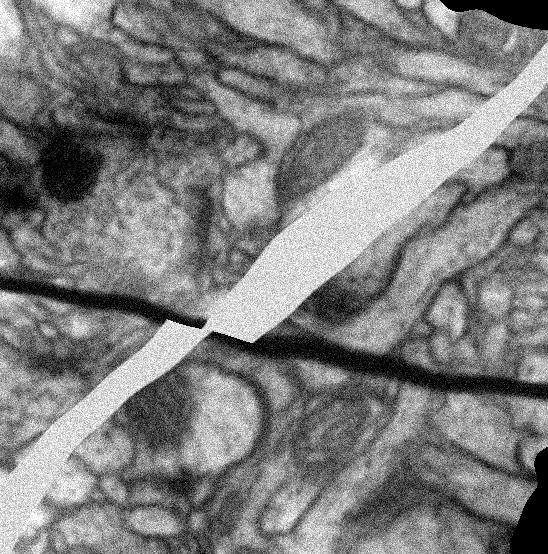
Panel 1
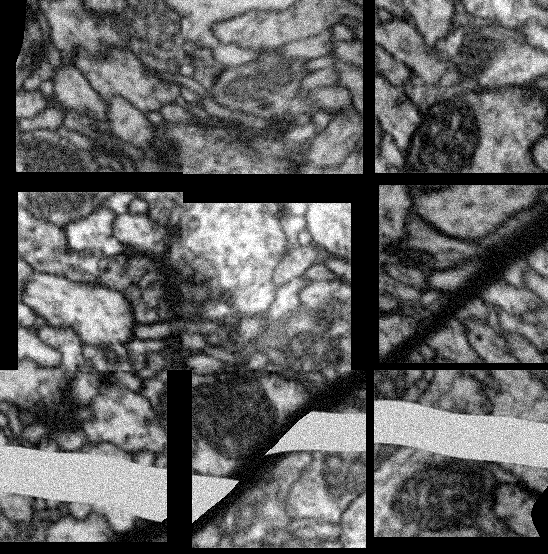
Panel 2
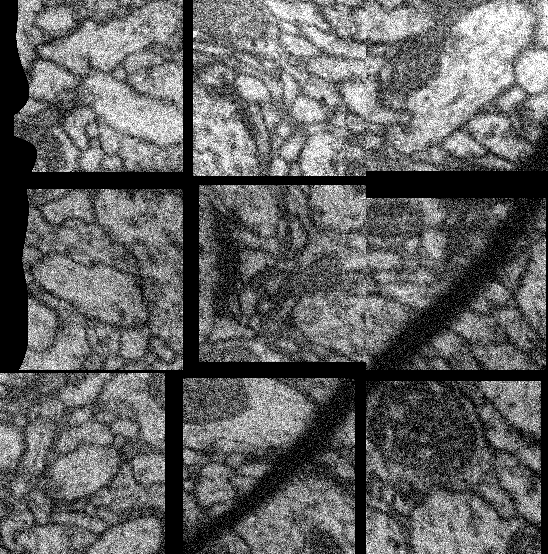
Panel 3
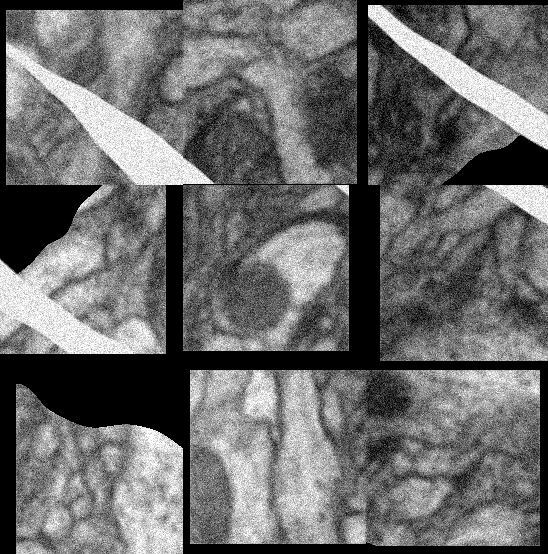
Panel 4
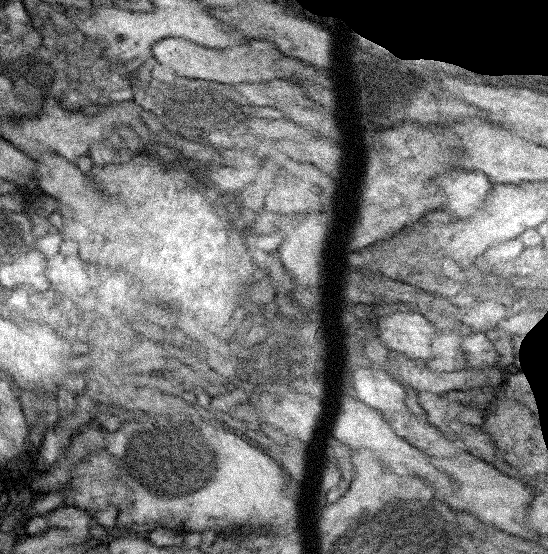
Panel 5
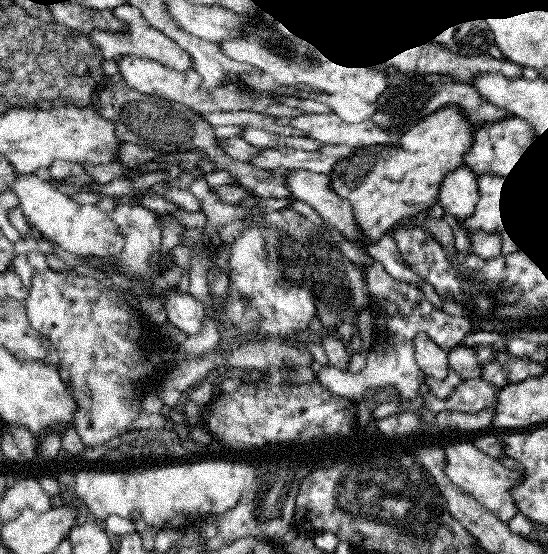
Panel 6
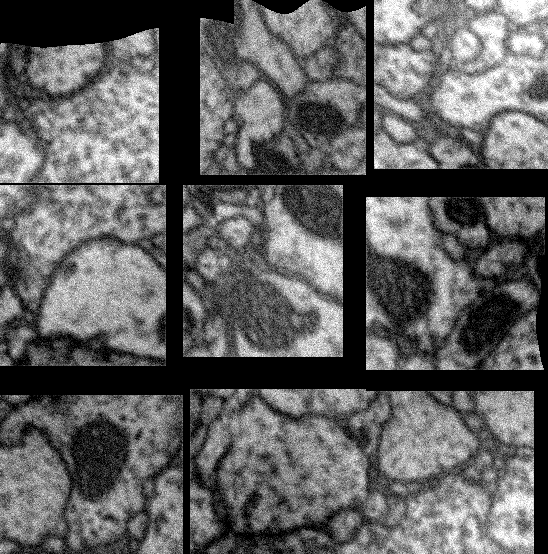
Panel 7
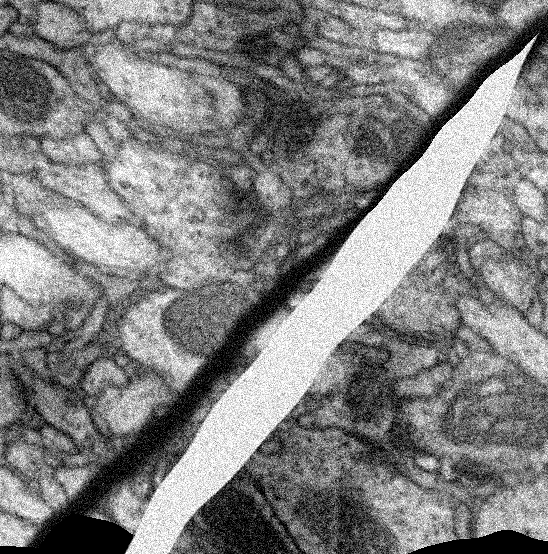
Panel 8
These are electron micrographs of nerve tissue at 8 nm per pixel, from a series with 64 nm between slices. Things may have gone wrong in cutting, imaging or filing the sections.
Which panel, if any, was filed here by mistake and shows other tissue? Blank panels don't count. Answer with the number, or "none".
7

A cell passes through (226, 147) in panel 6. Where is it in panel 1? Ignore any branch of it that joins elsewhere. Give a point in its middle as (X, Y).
(188, 107)

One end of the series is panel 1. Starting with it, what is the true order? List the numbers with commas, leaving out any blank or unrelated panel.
1, 4, 2, 5, 3, 6, 8

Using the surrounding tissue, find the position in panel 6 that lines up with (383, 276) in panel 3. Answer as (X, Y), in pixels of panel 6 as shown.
(325, 362)

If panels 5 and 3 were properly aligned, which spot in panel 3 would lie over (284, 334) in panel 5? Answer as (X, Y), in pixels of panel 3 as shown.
(319, 246)

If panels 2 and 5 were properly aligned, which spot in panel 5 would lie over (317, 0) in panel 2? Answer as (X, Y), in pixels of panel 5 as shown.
(246, 49)

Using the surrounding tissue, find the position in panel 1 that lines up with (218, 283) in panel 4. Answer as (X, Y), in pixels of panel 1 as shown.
(133, 340)

